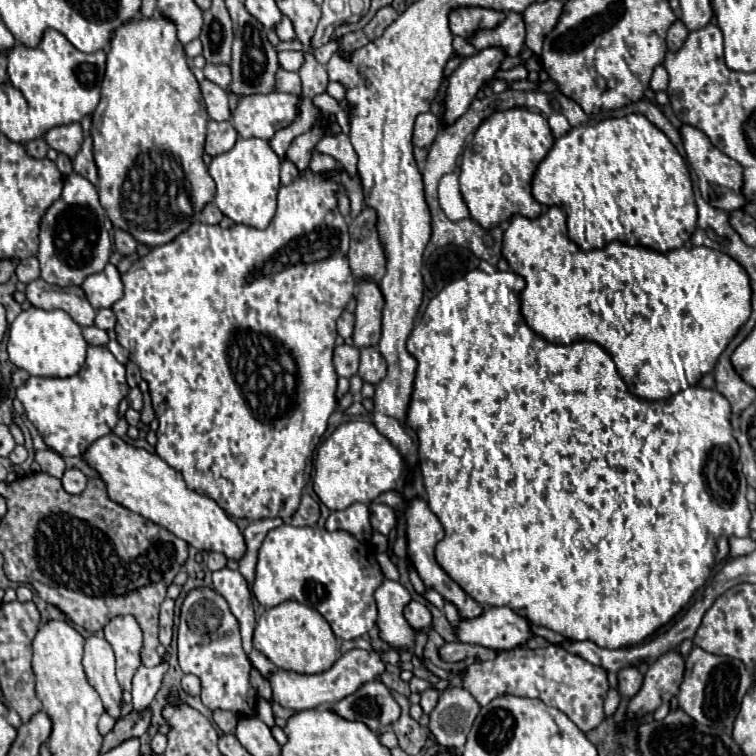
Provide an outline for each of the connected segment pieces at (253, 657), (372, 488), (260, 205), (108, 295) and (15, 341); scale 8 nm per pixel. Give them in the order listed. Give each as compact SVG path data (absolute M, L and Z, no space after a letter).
M252 649L252 653L250 653L250 663L252 663L252 667L256 667L262 673L264 679L266 679L266 675L270 675L270 671L280 671L278 667L274 667L274 663L270 663L270 659L266 659L256 649Z
M370 421L342 423L318 449L314 491L328 509L346 509L352 503L372 503L380 493L396 489L402 475L400 451L376 431Z
M238 139L236 145L216 155L208 167L214 183L216 207L236 223L266 229L276 213L276 197L280 189L280 159L264 139Z
M108 263L104 271L90 275L84 283L82 289L94 309L102 307L112 307L114 301L122 297L122 277L116 269L116 265Z
M30 307L22 311L8 331L8 355L10 361L28 371L30 375L42 377L70 377L82 369L86 359L88 343L82 337L82 327L60 309L44 311L38 307Z

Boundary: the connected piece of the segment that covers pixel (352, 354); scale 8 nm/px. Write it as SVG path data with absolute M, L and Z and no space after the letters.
M340 345L334 349L334 367L336 373L340 377L350 379L352 375L358 373L358 359L360 359L360 351L352 345Z

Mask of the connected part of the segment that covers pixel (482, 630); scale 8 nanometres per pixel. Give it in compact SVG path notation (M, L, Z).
M492 607L472 621L462 619L456 635L462 643L490 647L492 651L510 651L522 647L534 633L532 623L510 611L510 607Z

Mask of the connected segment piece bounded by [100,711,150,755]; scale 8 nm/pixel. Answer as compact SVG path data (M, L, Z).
M150 711L140 713L140 715L128 713L124 719L118 719L118 723L116 723L114 729L112 729L112 733L108 733L108 735L104 737L104 743L102 743L100 753L104 755L106 751L118 747L118 743L124 743L126 739L144 735L146 729L148 729L148 725L150 725Z

